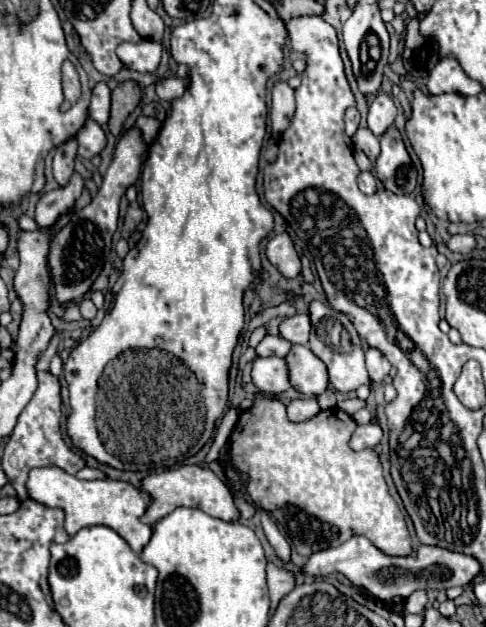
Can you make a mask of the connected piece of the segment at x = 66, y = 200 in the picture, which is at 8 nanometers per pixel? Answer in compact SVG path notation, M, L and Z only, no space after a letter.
M74 173L68 185L44 193L36 205L36 215L34 215L38 227L50 227L62 213L70 211L74 207L74 201L80 197L82 189L84 181L78 173Z

